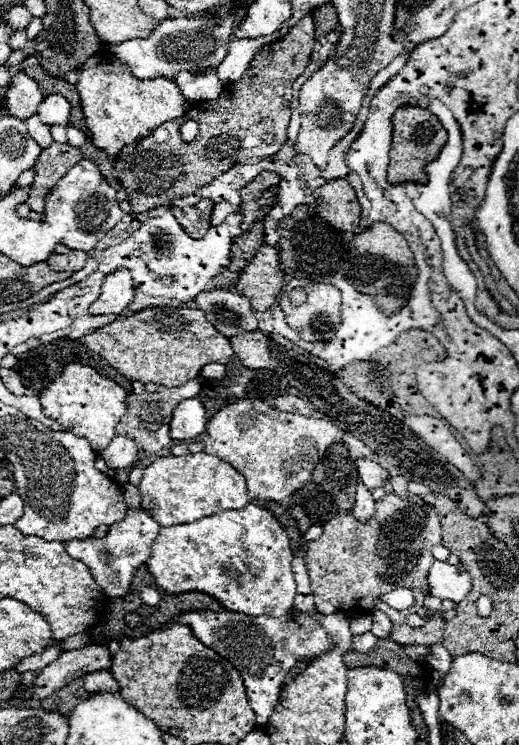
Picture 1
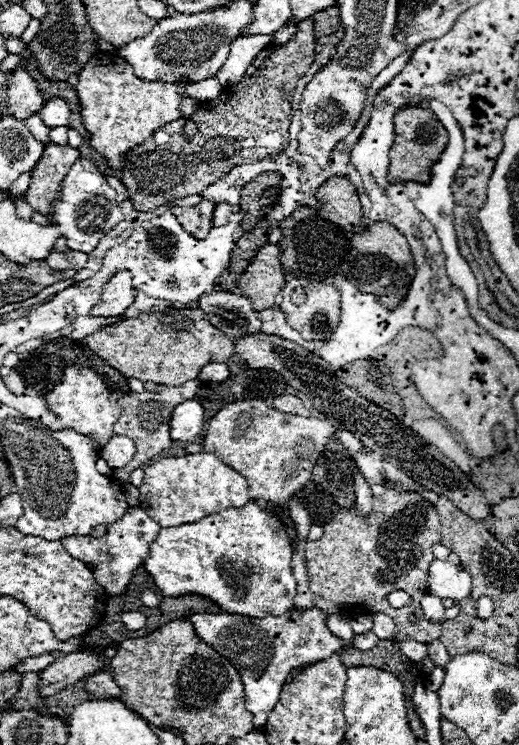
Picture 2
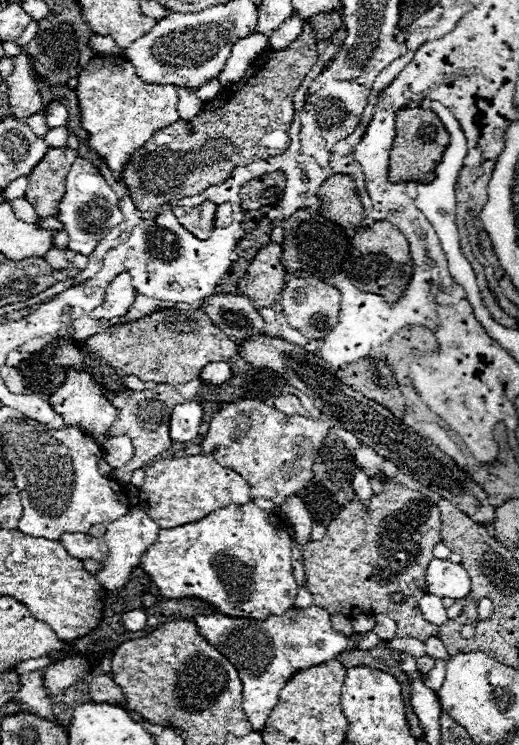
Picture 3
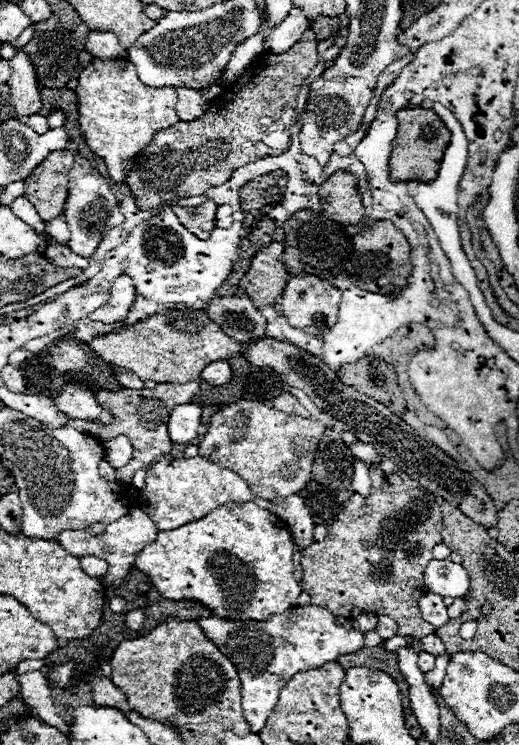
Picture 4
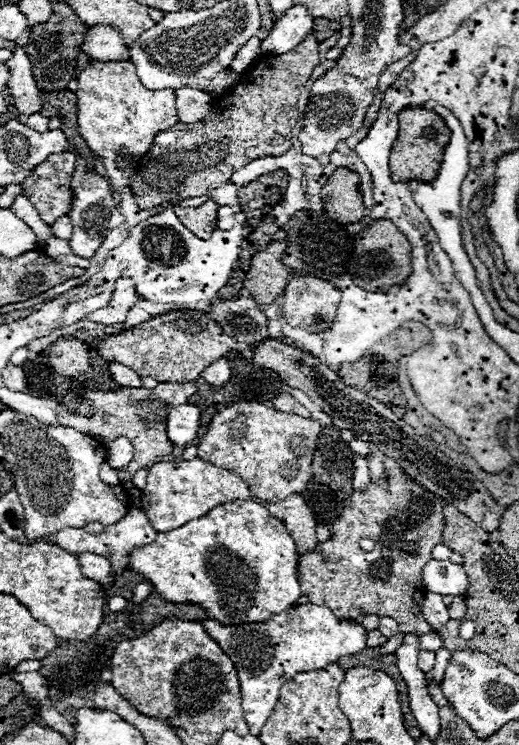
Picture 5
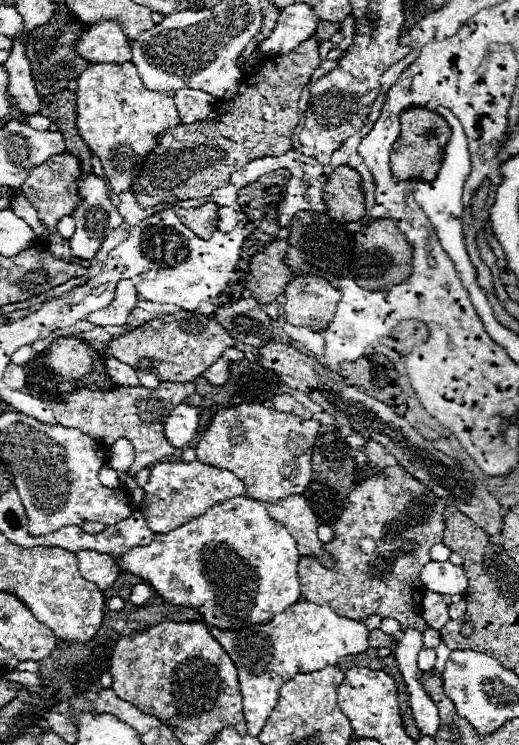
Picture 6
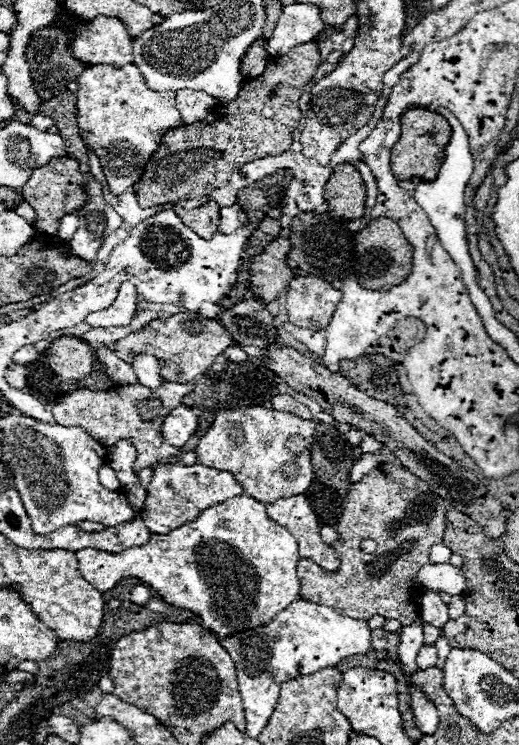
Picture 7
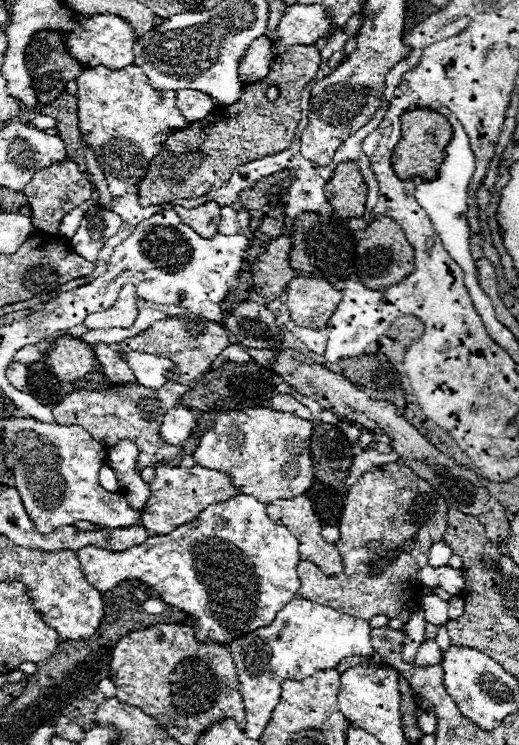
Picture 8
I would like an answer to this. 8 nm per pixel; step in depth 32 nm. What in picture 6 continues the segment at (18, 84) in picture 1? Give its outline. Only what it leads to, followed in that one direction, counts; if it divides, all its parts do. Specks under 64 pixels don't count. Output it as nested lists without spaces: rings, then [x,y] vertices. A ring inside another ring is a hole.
[[[16,36],[12,42],[12,52],[10,58],[4,62],[4,66],[8,68],[8,76],[10,76],[10,84],[8,84],[8,92],[10,96],[16,100],[16,108],[22,114],[36,114],[40,112],[40,96],[34,84],[34,78],[30,74],[30,64],[26,58],[26,46],[18,40],[20,36]]]

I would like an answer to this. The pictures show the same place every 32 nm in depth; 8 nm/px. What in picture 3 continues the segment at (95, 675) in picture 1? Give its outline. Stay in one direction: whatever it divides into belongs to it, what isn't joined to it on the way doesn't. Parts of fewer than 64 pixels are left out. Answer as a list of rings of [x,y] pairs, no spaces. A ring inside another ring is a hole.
[[[100,674],[96,678],[90,678],[88,682],[88,692],[92,696],[92,700],[98,702],[120,702],[124,704],[124,694],[120,690],[120,686],[116,686],[116,682],[110,678],[110,674]]]

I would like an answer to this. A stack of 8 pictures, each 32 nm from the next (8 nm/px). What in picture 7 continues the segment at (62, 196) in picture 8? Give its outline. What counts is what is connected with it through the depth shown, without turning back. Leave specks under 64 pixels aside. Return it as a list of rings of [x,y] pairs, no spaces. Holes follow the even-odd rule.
[[[70,156],[52,158],[46,166],[40,166],[40,168],[36,168],[32,172],[30,180],[22,188],[22,196],[36,210],[38,226],[44,232],[56,234],[60,218],[66,216],[66,214],[70,214],[70,212],[74,212],[78,206],[84,204],[87,194],[80,187],[84,182],[86,182],[86,177],[83,173],[80,173],[79,163],[74,158],[70,158]]]

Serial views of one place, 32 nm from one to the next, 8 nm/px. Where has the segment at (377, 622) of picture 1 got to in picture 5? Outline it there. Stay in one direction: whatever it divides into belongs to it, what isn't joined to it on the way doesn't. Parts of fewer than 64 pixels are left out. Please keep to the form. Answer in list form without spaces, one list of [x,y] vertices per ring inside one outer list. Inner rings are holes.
[[[380,618],[378,632],[380,632],[382,636],[386,636],[386,638],[396,636],[396,634],[398,634],[398,624],[396,624],[392,618]]]

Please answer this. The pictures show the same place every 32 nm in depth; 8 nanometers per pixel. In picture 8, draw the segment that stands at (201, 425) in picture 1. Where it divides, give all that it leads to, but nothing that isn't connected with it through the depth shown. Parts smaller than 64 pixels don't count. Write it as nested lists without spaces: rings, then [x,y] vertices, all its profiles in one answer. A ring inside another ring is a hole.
[[[178,406],[178,408],[168,410],[168,414],[164,416],[162,426],[160,426],[160,436],[168,444],[182,446],[182,442],[186,442],[190,438],[194,428],[196,428],[196,418],[194,418],[192,410]]]

